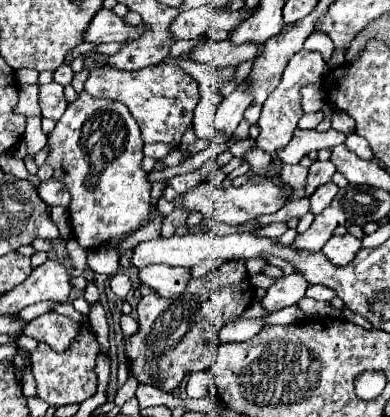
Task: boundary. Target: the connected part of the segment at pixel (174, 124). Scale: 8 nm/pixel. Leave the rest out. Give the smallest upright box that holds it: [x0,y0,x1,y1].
[86,64,200,146]

